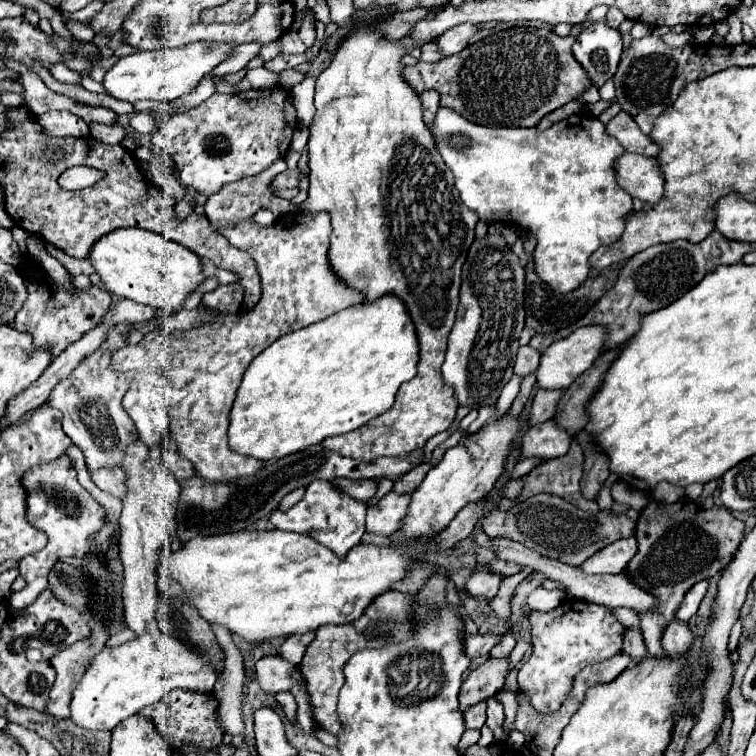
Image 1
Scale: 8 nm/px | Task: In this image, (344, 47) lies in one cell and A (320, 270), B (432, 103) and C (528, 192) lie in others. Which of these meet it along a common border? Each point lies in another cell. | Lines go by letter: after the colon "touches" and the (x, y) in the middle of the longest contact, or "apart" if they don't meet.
A: touches (328, 251)
B: touches (423, 110)
C: touches (452, 174)

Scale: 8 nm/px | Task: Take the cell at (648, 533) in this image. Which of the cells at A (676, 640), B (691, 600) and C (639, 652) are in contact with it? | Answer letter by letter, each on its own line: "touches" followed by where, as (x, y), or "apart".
A: touches (660, 635)
B: touches (684, 595)
C: touches (644, 642)

